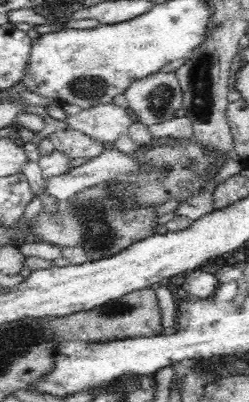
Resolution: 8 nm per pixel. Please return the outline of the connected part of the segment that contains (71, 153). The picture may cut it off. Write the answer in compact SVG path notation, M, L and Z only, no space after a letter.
M71 127L53 131L48 135L48 138L53 142L56 151L67 156L69 162L73 159L81 159L86 162L94 161L106 151L103 143L95 141L92 137Z

